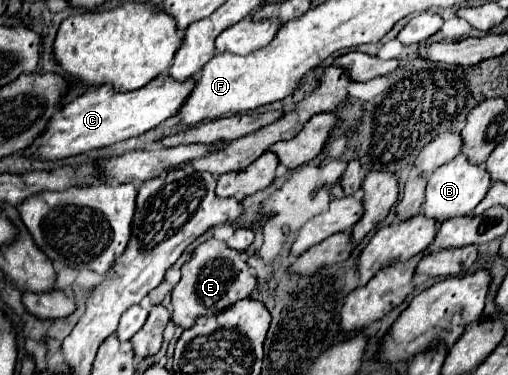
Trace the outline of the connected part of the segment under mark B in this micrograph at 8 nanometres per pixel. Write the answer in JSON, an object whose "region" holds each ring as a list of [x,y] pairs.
{"region":[[[463,154],[455,156],[455,160],[443,164],[443,168],[437,168],[429,180],[427,180],[427,190],[425,190],[425,202],[421,214],[425,218],[435,220],[437,224],[449,220],[449,218],[459,218],[467,216],[473,212],[473,208],[483,200],[491,186],[491,180],[485,174],[483,166],[473,166]]]}

